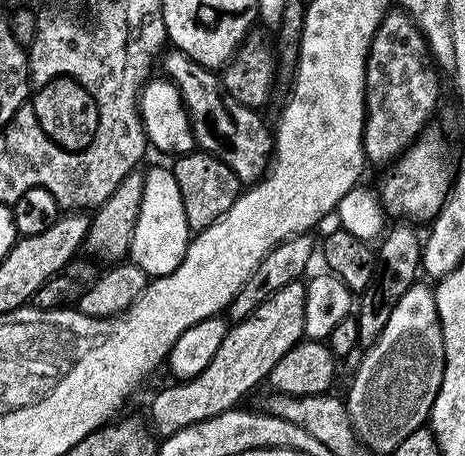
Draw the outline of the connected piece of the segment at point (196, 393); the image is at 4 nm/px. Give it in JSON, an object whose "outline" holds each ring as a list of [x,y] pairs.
{"outline":[[[301,280],[293,281],[280,287],[280,291],[276,291],[268,299],[264,299],[264,303],[260,303],[260,307],[256,307],[256,311],[252,311],[252,315],[248,315],[242,321],[233,322],[226,330],[224,343],[220,343],[220,351],[216,351],[216,355],[212,355],[212,363],[208,363],[208,367],[204,367],[204,371],[200,371],[200,375],[196,375],[191,381],[170,383],[174,385],[160,390],[155,395],[152,401],[152,419],[150,418],[153,430],[159,436],[170,436],[196,422],[241,406],[246,393],[252,392],[261,381],[263,384],[269,378],[272,367],[276,367],[276,363],[280,363],[280,359],[284,359],[284,355],[288,355],[292,346],[303,340],[306,332],[304,327],[305,302],[305,284]]]}

